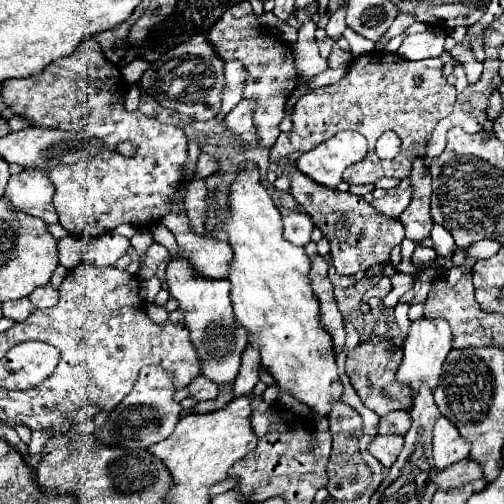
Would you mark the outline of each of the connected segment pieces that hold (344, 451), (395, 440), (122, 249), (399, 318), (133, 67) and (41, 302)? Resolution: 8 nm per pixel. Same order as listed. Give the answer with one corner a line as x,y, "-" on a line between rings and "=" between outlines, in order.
333,401
331,403
331,411
327,415
329,419
329,429
333,433
333,451
331,451
331,457
329,457
329,463
327,463
327,475
329,475
329,481
327,481
327,491
333,499
341,499
341,501
351,501
359,495
363,495
367,489
369,489
369,467
365,465
365,461
361,459
361,453
359,453
359,439
361,439
361,417
359,413
345,405
343,401
=
375,435
367,445
367,451
375,459
379,459
385,469
389,469
393,465
393,461
401,453
401,449
403,449
403,437
401,435
=
105,233
85,245
85,261
95,265
95,267
109,267
113,265
119,257
123,257
129,249
129,239
121,235
111,235
=
397,303
393,315
395,315
395,323
399,327
399,337
405,341
407,335
409,335
409,327
411,327
411,321
407,317
407,311
409,311
409,303
=
133,59
127,67
121,69
121,75
123,75
123,79
125,79
129,85
133,85
133,83
139,83
141,75
143,75
147,69
149,69
149,63
147,63
147,61
=
51,285
37,287
37,291
33,291
33,293
29,295
29,301
31,301
37,309
47,309
47,307
57,305
57,301
59,301
59,291
53,289

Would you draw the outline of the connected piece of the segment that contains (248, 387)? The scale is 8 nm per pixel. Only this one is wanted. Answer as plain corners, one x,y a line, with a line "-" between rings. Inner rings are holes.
247,345
247,349
243,351
243,359
241,359
241,371
233,385
233,397
251,395
255,383
259,381
259,365
261,365
259,351
255,347

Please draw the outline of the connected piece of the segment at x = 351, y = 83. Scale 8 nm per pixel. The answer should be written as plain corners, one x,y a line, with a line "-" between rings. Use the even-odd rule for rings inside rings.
373,51
367,55
355,57
347,73
339,83
319,87
317,91
301,97
293,107
291,121
293,129
289,131
291,147
299,153
311,149
311,145
319,145
327,137
353,129
361,133
369,141
369,155
343,172
343,181
349,185
375,183
379,177
409,177
411,157
423,157
425,145
431,137
433,127
451,113
455,103
455,87
447,83
441,73
441,59
425,59
425,61
409,61
399,57
397,53
381,53
-
421,77
423,83
415,85
415,79
-
387,129
395,131
401,137
401,151
391,161
381,161
373,153
375,141

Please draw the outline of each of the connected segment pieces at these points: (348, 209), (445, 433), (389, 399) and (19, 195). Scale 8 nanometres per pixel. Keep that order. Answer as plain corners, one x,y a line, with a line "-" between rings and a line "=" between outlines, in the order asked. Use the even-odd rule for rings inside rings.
279,157
277,163
283,167
283,171
289,173
291,181
291,195
295,201
309,213
313,219
313,225
321,229
323,237
331,243
331,261
337,271
337,275
355,275
357,271
365,271
375,263
389,263
389,253
395,245
399,245
405,237
405,229
399,219
385,217
379,211
373,211
373,207
359,195
341,193
337,189
321,187
319,183
313,183
307,175
303,175
289,159
=
445,417
437,419
433,427
433,461
437,469
445,469
469,455
471,443
467,443
455,425
=
373,335
347,353
347,377
351,379
351,385
357,391
359,399
365,403
365,407
373,409
377,415
387,415
389,411
407,409
411,405
411,391
395,383
395,371
401,365
401,359
403,349
393,347
383,335
=
25,169
17,175
11,175
5,187
5,197
17,211
39,217
47,225
57,223
57,213
51,201
53,193
53,183
49,183
47,175
39,169

